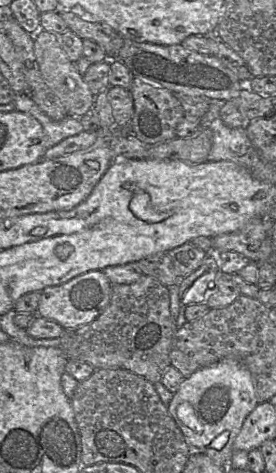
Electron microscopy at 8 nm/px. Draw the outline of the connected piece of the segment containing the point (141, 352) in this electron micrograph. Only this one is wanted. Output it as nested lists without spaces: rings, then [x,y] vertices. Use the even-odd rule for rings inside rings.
[[[143,275],[131,284],[112,285],[110,302],[103,312],[89,324],[65,329],[60,347],[69,360],[89,363],[95,370],[126,369],[154,384],[161,382],[171,365],[170,351],[177,329],[170,312],[168,287]]]

